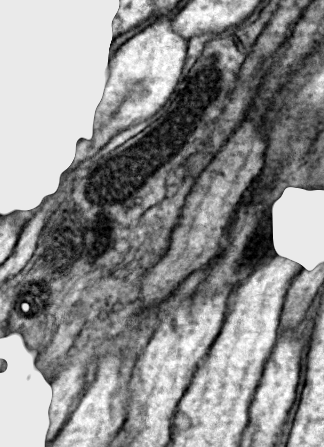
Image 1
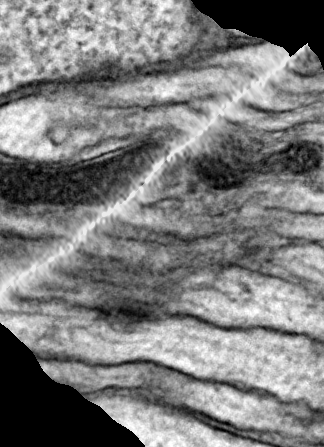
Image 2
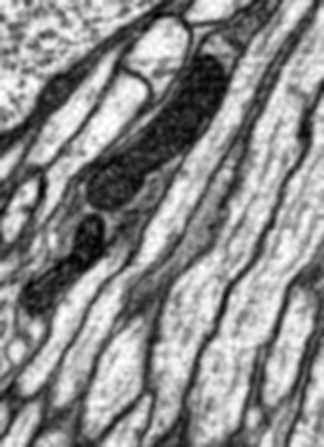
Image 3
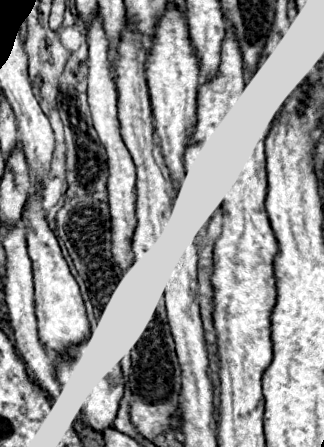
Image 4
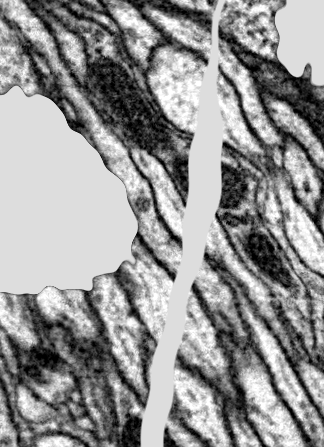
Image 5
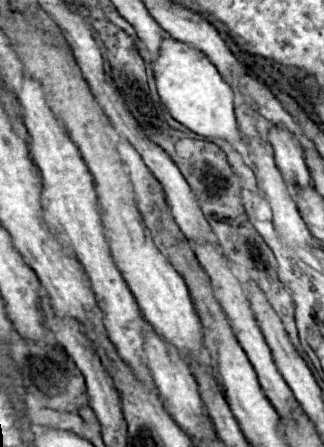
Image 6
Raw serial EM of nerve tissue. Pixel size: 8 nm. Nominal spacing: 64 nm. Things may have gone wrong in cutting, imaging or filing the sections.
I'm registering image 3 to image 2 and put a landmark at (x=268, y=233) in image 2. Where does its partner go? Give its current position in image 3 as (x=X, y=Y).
(x=115, y=314)

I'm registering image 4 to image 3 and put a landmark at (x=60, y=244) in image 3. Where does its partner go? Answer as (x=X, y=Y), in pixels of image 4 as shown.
(x=69, y=155)

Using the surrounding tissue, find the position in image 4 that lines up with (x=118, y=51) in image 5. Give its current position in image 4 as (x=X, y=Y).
(x=128, y=397)

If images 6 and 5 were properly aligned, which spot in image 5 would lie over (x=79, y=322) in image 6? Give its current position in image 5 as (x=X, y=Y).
(x=67, y=319)

